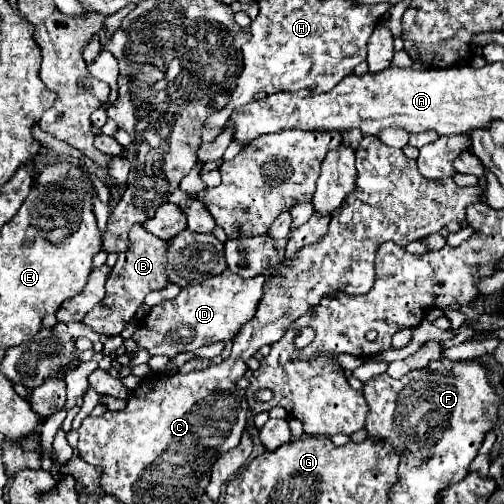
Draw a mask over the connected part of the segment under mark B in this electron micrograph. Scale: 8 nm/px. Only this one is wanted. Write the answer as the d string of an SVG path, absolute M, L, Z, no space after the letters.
M152 238L152 244L130 244L128 250L118 254L118 262L112 268L108 280L106 280L106 296L102 302L98 302L84 318L82 322L90 328L94 328L100 334L116 336L120 334L128 322L134 320L138 306L144 302L144 296L154 290L162 290L168 286L166 280L166 244L160 238Z

